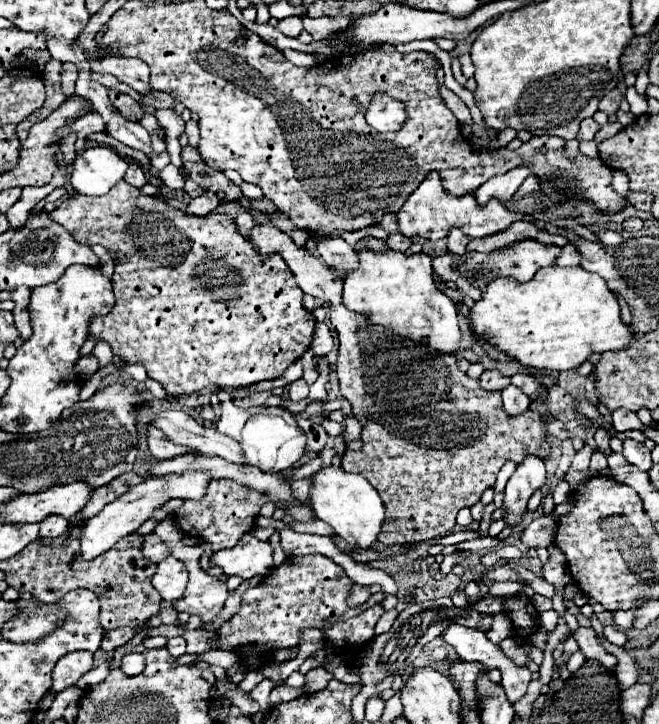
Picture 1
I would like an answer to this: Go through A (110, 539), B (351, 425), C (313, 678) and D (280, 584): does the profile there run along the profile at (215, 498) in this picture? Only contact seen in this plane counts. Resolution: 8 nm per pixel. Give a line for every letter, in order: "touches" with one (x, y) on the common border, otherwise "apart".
A: touches (202, 495)
B: apart
C: apart
D: apart

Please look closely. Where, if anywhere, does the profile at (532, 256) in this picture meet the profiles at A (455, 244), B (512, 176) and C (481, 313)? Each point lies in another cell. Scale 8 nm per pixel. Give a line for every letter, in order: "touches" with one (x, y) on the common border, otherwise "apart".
A: touches (457, 254)
B: apart
C: touches (523, 282)

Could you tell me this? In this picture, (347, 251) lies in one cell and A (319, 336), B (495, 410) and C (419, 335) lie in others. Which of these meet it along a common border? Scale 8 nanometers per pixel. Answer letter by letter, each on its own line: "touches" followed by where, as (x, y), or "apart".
A: apart
B: touches (328, 265)
C: touches (355, 268)

